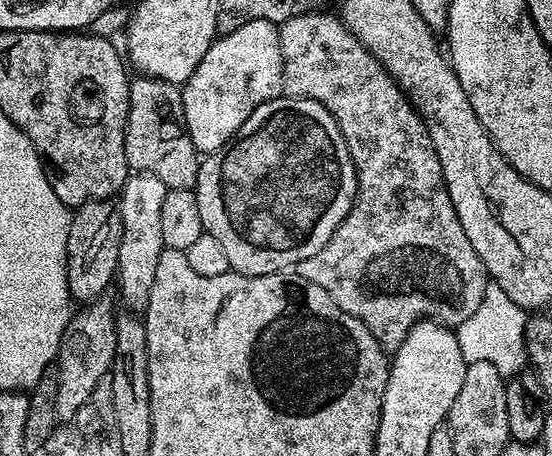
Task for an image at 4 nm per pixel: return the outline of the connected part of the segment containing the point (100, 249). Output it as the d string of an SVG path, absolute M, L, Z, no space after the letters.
M92 199L72 212L73 220L67 233L67 285L69 298L84 305L106 294L108 285L114 282L117 274L117 250L123 237L123 221L118 204L113 199Z

